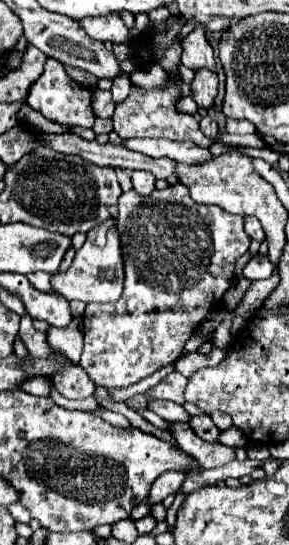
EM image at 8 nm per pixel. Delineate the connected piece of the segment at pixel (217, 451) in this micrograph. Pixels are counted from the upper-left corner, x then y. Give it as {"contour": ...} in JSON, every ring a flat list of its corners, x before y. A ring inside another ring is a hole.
{"contour":[[188,423,172,425,170,431,174,433,178,447,184,453,188,453,194,461,198,461,198,465,202,469,214,469,214,467,226,465,232,459,236,459,234,447,228,447,228,445,222,445,222,443,202,441,198,435,194,435,194,431,192,431,192,427,188,427]]}

